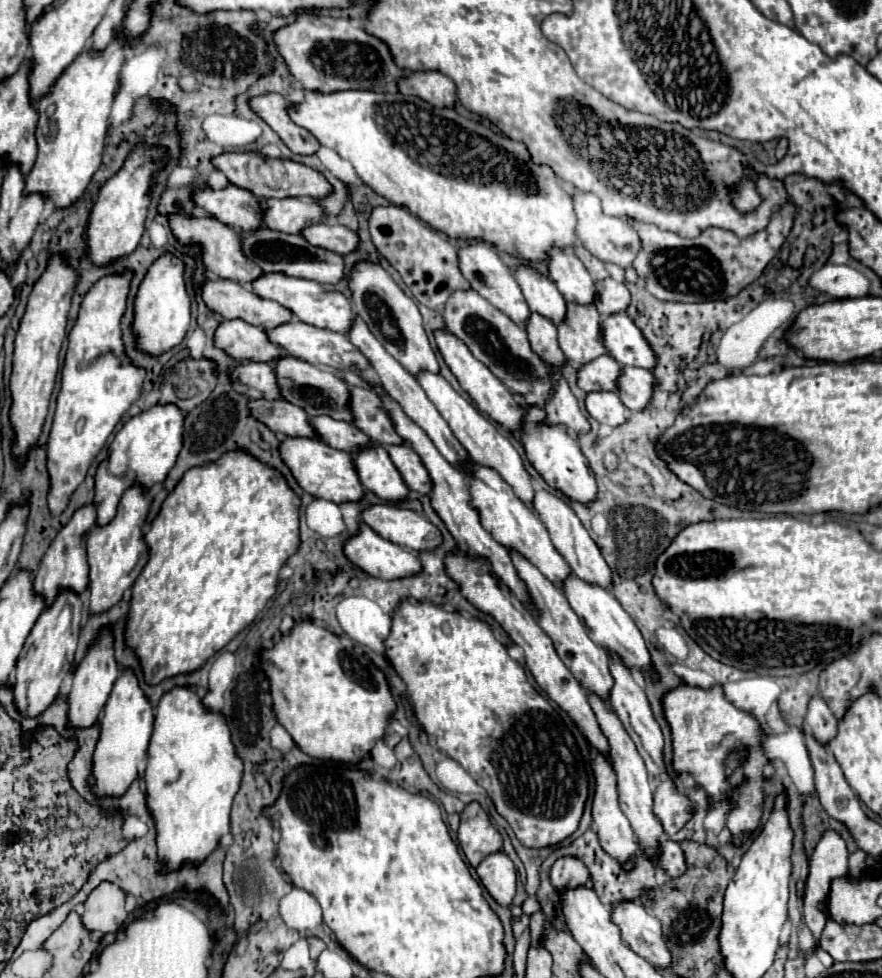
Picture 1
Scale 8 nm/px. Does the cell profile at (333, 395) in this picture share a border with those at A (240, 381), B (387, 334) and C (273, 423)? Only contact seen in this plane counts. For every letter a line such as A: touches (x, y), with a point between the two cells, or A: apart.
A: touches (277, 381)
B: apart
C: touches (297, 405)

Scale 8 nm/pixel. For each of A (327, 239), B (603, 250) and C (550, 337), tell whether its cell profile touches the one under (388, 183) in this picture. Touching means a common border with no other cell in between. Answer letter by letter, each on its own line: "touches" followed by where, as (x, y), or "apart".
A: apart
B: touches (576, 217)
C: apart

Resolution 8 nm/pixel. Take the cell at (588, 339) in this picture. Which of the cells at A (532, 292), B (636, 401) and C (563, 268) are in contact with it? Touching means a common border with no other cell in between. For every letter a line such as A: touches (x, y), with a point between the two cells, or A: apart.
A: touches (565, 316)
B: apart
C: touches (580, 303)

